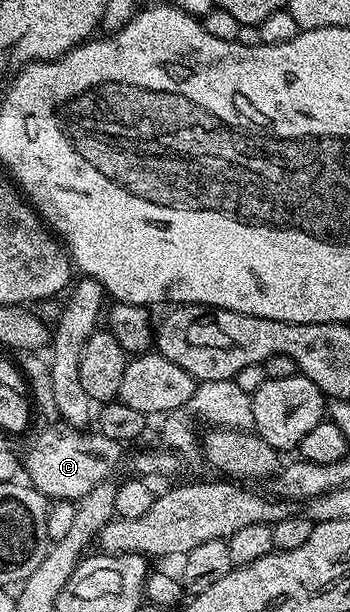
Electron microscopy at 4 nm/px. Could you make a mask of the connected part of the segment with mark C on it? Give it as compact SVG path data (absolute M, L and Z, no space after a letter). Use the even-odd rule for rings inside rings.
M56 421L53 427L48 427L36 439L36 444L25 454L22 467L28 471L27 482L40 491L48 501L71 499L79 501L94 489L94 485L107 483L112 474L120 467L120 458L125 448L118 441L110 441L110 437L93 433L87 435L87 430L69 427L63 421Z

